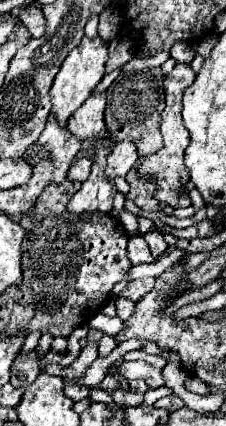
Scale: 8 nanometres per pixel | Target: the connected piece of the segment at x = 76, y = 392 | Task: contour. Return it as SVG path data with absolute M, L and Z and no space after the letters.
M67 384L67 386L65 386L65 392L67 392L67 396L71 396L71 400L73 400L73 402L83 400L83 398L89 398L88 388L83 386L73 386L73 384Z

